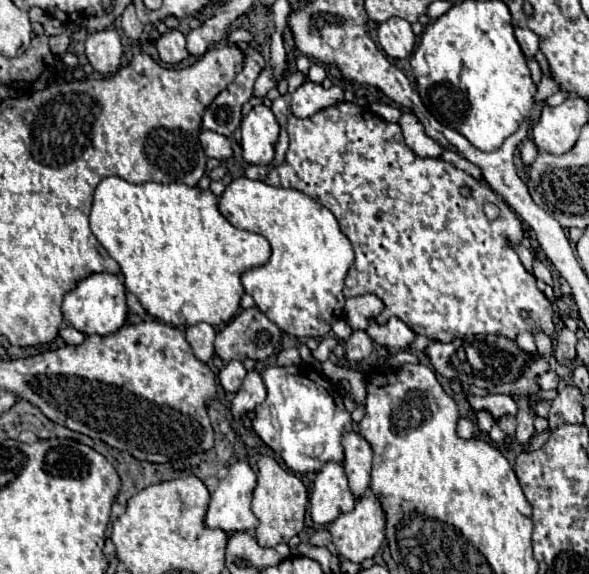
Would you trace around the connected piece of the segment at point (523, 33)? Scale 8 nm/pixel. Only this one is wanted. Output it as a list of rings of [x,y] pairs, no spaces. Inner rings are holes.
[[[516,27],[514,29],[516,37],[518,37],[518,43],[522,45],[522,51],[526,53],[526,57],[532,57],[536,55],[538,51],[538,35],[526,27]]]

